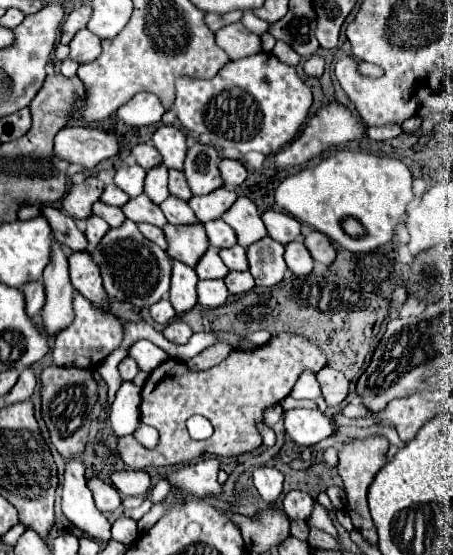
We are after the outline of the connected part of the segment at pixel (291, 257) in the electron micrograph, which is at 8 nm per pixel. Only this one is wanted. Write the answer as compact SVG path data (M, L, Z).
M300 237L286 245L284 261L286 261L288 269L290 269L294 275L298 275L298 277L308 275L308 273L312 271L312 257L310 257L310 253L306 251L306 247L304 247L304 243L302 243Z

